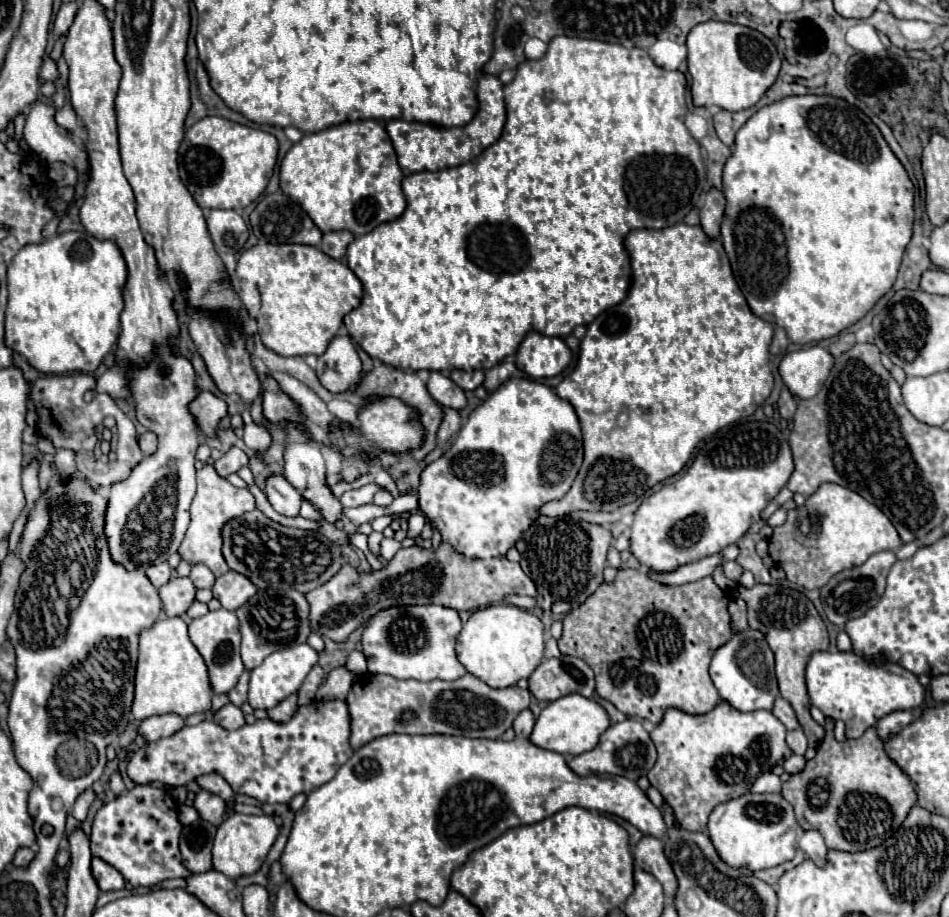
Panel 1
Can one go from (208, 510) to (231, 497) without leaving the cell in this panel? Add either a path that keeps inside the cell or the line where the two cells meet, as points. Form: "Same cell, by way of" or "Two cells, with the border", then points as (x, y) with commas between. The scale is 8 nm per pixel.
Same cell, by way of (219, 497)

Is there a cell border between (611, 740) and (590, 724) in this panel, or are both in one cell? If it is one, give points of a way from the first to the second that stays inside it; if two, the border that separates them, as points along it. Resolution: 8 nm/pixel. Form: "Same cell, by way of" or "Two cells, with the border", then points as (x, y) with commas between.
Two cells, with the border (567, 758), (593, 750), (599, 743), (604, 731), (607, 731), (607, 728), (611, 725)

